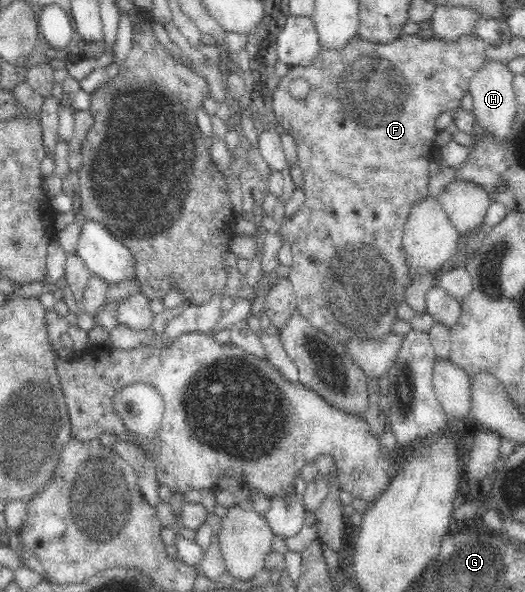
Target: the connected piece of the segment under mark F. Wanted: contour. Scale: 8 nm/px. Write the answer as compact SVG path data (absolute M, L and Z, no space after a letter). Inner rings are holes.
M406 34L386 44L376 44L358 35L353 36L344 46L339 49L321 46L313 61L306 66L293 66L287 74L279 80L274 91L273 112L277 116L278 128L293 137L297 149L296 165L303 172L303 185L301 189L305 193L305 203L301 209L292 215L285 223L285 228L279 229L281 240L289 244L292 252L292 264L288 278L292 283L297 305L296 310L311 324L320 329L329 337L338 340L345 346L347 339L355 333L358 339L377 339L383 335L391 334L391 327L398 320L396 316L397 305L406 301L405 289L418 279L409 276L409 264L402 245L402 236L405 223L409 219L415 205L419 205L425 197L429 196L428 185L430 184L429 164L432 159L435 136L439 130L435 121L442 113L451 113L458 108L461 98L468 92L468 87L474 73L489 61L485 60L485 49L488 43L463 35L456 40L447 41L435 37L424 38L417 34ZM295 79L305 79L309 83L309 91L304 99L295 98L289 93L289 84Z

